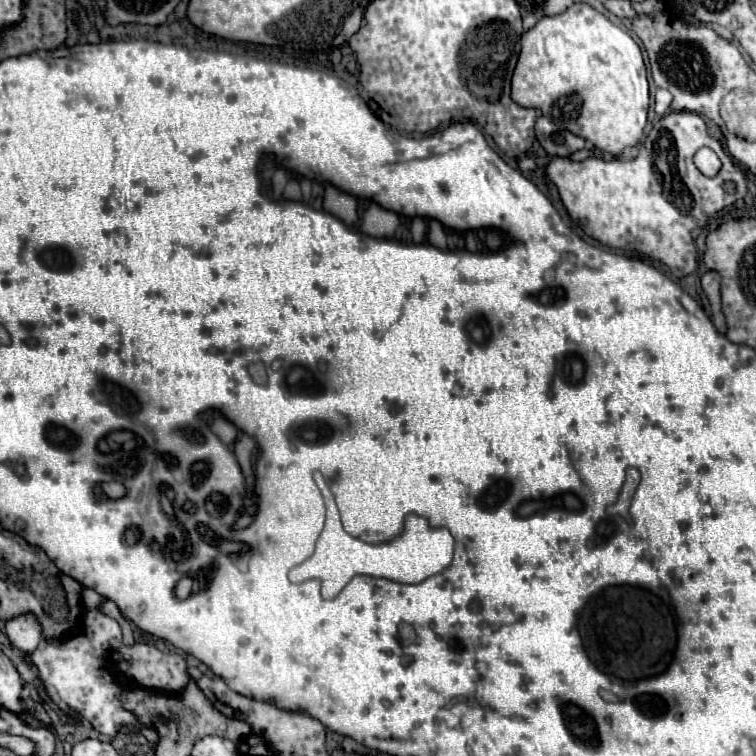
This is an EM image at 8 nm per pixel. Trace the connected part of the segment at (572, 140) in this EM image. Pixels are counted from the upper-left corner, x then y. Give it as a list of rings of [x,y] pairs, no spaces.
[[[539,116],[537,124],[535,124],[535,134],[539,144],[545,148],[545,152],[549,156],[569,156],[571,152],[577,152],[583,148],[585,140],[567,132],[567,130],[559,130],[549,118]]]

